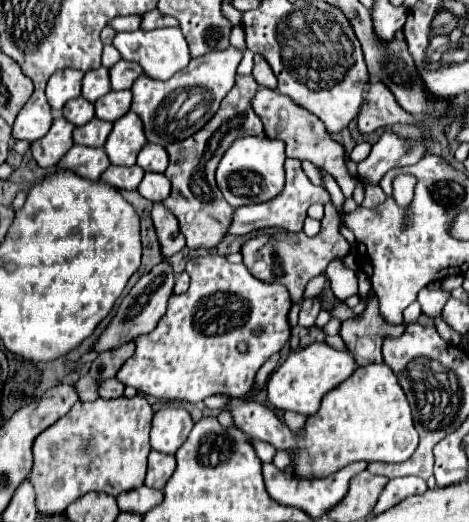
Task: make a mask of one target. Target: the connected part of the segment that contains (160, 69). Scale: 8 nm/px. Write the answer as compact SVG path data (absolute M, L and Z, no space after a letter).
M168 27L168 29L154 29L154 31L130 31L130 33L116 33L114 37L114 47L120 51L122 59L138 63L146 75L154 79L170 79L174 73L182 71L190 63L190 53L188 53L188 43L178 27Z

